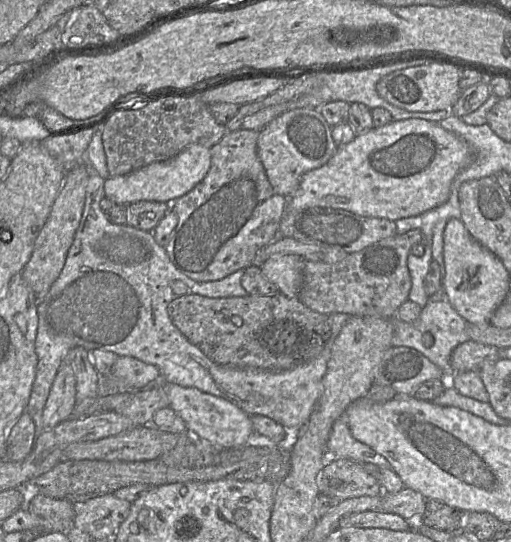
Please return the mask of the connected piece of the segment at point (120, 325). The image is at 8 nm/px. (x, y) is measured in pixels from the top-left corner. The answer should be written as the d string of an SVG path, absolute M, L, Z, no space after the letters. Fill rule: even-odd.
M86 163L86 169L88 172L86 200L79 227L59 277L45 296L38 298L38 329L35 340L38 363L31 395L25 409L25 413L29 414L35 423L36 437L45 430L43 411L58 370L69 351L78 346L89 351L96 349L110 351L118 357L134 357L156 366L160 371L161 380L167 383L196 388L233 403L249 416L266 416L286 430L300 430L308 422L321 395L321 382L327 370L329 349L325 349L316 359L305 365L284 371L230 367L211 361L173 324L168 314L168 305L177 296L172 291L171 284L175 279L181 280L188 286L188 293L208 298L244 297L248 295L241 285L244 270L234 272L218 281L196 282L190 279L171 262L166 249L156 242L153 232L143 231L129 224L118 225L108 218L100 205L105 197L105 179L90 163Z

